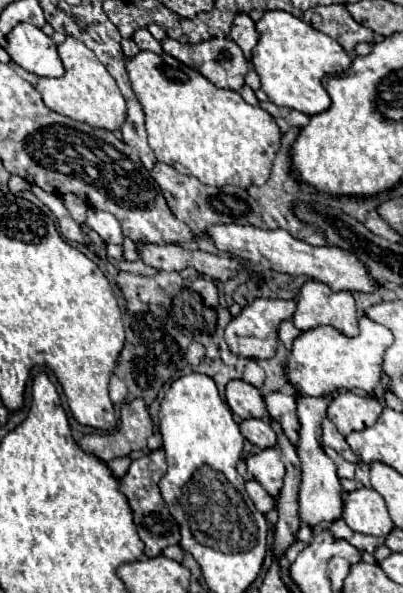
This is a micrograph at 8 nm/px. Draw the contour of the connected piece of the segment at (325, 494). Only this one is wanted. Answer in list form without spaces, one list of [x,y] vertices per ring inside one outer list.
[[[298,394],[296,396],[296,414],[300,420],[300,442],[298,442],[298,458],[302,460],[302,486],[300,486],[300,518],[308,526],[316,526],[320,522],[334,522],[342,516],[342,484],[336,474],[336,464],[326,456],[322,448],[322,416],[326,416],[328,402],[332,394],[324,398],[312,398]]]

